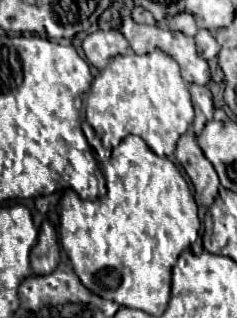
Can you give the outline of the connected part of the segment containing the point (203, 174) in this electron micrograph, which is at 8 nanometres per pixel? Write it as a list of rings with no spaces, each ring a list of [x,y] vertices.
[[[188,130],[176,146],[176,160],[182,164],[182,168],[186,170],[188,178],[194,184],[194,198],[198,205],[210,206],[214,202],[214,198],[218,196],[218,174],[214,170],[214,166],[206,160],[206,156],[202,154],[200,146],[196,144],[196,138],[192,134],[192,130]]]

